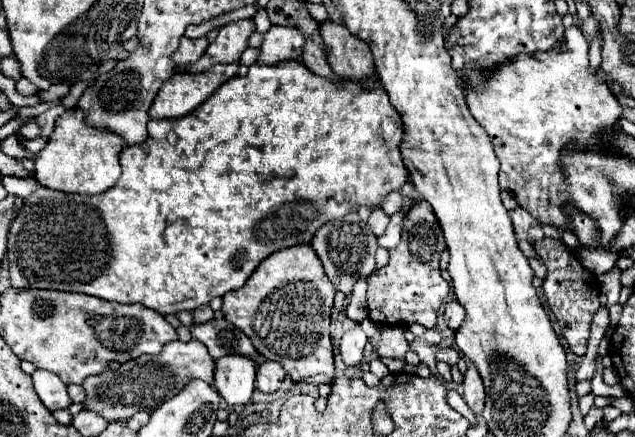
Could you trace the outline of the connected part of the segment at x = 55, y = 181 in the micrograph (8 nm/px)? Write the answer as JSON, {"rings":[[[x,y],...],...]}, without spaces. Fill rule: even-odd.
{"rings":[[[78,108],[66,110],[62,116],[58,116],[54,132],[34,158],[34,176],[42,186],[52,190],[72,194],[102,194],[120,178],[118,156],[124,144],[126,142],[118,134],[88,126],[86,114]]]}

